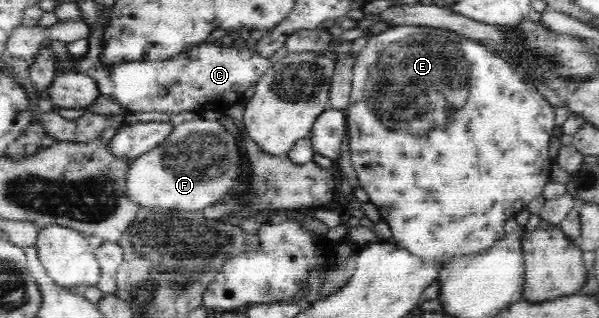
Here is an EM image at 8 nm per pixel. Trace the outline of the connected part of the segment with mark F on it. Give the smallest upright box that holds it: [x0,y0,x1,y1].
[126,114,242,211]

